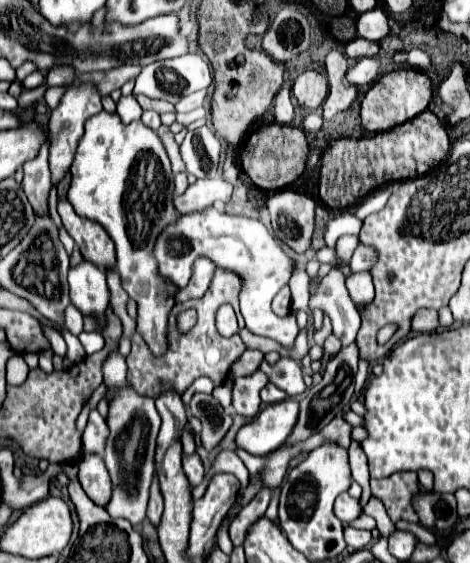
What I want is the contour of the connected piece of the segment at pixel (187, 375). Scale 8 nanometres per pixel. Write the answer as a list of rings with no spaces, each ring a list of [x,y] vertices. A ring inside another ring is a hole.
[[[215,268],[215,276],[213,282],[207,290],[207,294],[203,298],[197,300],[189,300],[189,302],[181,302],[173,308],[171,312],[171,328],[169,328],[169,350],[165,356],[161,358],[153,358],[149,354],[147,344],[143,342],[143,338],[139,334],[135,334],[135,342],[129,354],[129,380],[131,386],[139,392],[139,394],[147,394],[147,396],[157,396],[163,388],[175,388],[177,392],[185,392],[191,382],[199,376],[207,376],[213,380],[215,386],[221,386],[223,380],[229,374],[229,366],[231,362],[243,354],[243,350],[247,348],[243,344],[243,340],[239,336],[231,336],[231,338],[223,338],[217,328],[215,328],[215,314],[219,310],[221,304],[231,304],[237,312],[239,324],[243,324],[243,316],[239,312],[239,292],[243,288],[243,280],[239,274],[225,270],[225,268]],[[185,310],[197,310],[197,324],[189,330],[189,332],[179,332],[175,326],[175,318],[179,316],[179,312]]]

